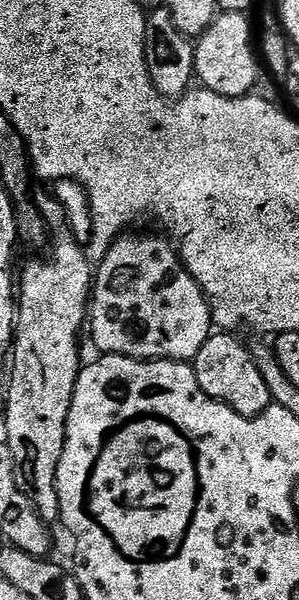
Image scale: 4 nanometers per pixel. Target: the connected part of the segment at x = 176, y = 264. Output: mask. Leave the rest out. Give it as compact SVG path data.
M126 233L123 234L121 237L114 240L113 243L110 244L108 250L105 252L106 255L102 259L102 264L97 264L96 267L96 274L93 276L92 279L92 302L88 308L88 335L91 335L92 338L94 338L94 343L99 348L97 349L99 352L108 354L108 355L127 355L128 357L132 357L133 359L177 359L179 361L192 361L195 359L195 357L198 356L200 353L200 349L202 346L210 340L210 336L212 334L212 320L210 317L210 303L206 299L205 293L202 292L200 289L200 285L194 280L192 277L192 273L188 271L186 268L185 263L182 261L182 256L179 254L179 252L176 250L175 244L171 242L169 238L161 237L162 239L157 239L154 235L130 235L134 233Z

